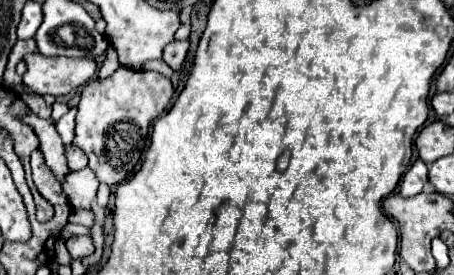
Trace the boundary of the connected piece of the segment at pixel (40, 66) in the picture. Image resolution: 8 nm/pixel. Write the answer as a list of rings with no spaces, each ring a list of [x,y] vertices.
[[[32,53],[24,61],[28,69],[22,81],[38,95],[68,95],[86,85],[96,71],[92,59],[42,57],[40,53]]]

